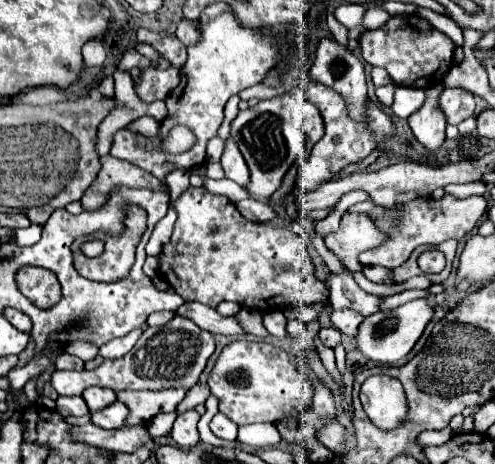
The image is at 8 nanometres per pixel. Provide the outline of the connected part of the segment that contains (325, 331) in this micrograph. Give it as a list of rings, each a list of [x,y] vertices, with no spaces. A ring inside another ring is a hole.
[[[322,328],[320,330],[320,338],[322,338],[322,342],[326,344],[326,346],[330,346],[330,348],[334,348],[338,342],[340,342],[340,330],[336,330],[336,328]]]

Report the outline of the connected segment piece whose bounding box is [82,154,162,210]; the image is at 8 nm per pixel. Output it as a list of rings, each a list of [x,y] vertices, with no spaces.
[[[102,156],[102,170],[98,178],[92,182],[92,186],[86,190],[82,196],[82,206],[84,210],[96,210],[102,208],[108,202],[108,196],[118,188],[118,186],[128,186],[128,188],[152,188],[160,190],[162,182],[152,176],[150,172],[144,172],[142,168],[136,168],[134,164],[120,160],[116,156]]]

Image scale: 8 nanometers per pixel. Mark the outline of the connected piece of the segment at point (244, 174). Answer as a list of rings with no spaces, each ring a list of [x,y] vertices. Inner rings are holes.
[[[232,140],[226,142],[226,148],[224,148],[220,164],[222,164],[224,172],[226,172],[226,178],[238,182],[240,186],[248,186],[248,180],[250,180],[248,166],[246,166],[246,162],[244,162],[238,146]]]

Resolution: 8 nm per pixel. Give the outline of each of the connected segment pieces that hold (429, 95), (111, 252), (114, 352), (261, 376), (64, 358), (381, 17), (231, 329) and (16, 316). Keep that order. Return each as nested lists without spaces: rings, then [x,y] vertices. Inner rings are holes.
[[[442,84],[428,88],[426,90],[426,102],[420,110],[416,110],[410,118],[408,124],[416,136],[416,140],[430,152],[438,152],[446,140],[444,130],[446,130],[446,120],[440,108],[436,106],[438,94],[442,92]]]
[[[128,208],[128,220],[126,220],[126,234],[120,236],[120,238],[108,238],[108,235],[103,232],[96,232],[93,236],[82,236],[72,244],[72,254],[74,254],[74,266],[76,270],[82,274],[85,278],[90,280],[100,280],[100,282],[118,282],[122,278],[128,276],[132,264],[134,264],[134,250],[136,250],[136,244],[140,242],[140,236],[146,228],[146,214],[142,208]],[[101,239],[104,241],[104,252],[96,258],[88,258],[86,254],[82,254],[80,246],[82,243],[93,240]]]
[[[136,328],[136,330],[128,332],[128,336],[124,336],[124,338],[116,338],[116,340],[112,340],[112,342],[104,344],[104,346],[100,348],[100,356],[102,356],[102,358],[108,358],[108,360],[124,356],[124,354],[129,352],[134,344],[136,344],[136,340],[138,340],[140,334],[142,334],[142,328]]]
[[[238,338],[224,346],[222,354],[216,360],[214,370],[210,372],[208,386],[212,396],[218,398],[218,410],[228,416],[238,426],[242,424],[254,424],[254,422],[276,422],[282,420],[286,414],[304,412],[312,404],[312,384],[302,376],[302,372],[296,368],[296,364],[290,362],[290,354],[282,348],[266,342],[266,340],[248,340]]]
[[[62,354],[56,360],[56,370],[84,370],[84,360],[80,360],[78,356]]]
[[[369,7],[364,15],[364,26],[368,30],[377,29],[383,26],[389,19],[390,15],[381,9]]]
[[[186,302],[180,308],[176,308],[178,316],[184,316],[188,320],[194,320],[202,330],[208,330],[212,334],[244,334],[244,330],[238,326],[236,318],[220,316],[214,308],[208,308],[200,302]]]
[[[6,308],[2,314],[4,314],[4,318],[8,318],[8,320],[12,322],[14,328],[18,328],[18,330],[22,330],[22,332],[26,332],[26,334],[32,332],[32,322],[30,322],[30,318],[28,318],[26,314],[22,314],[20,310]]]

